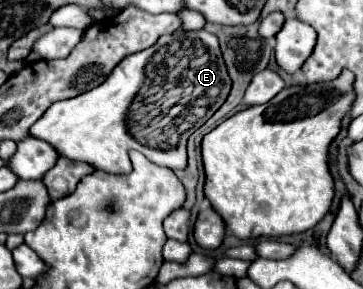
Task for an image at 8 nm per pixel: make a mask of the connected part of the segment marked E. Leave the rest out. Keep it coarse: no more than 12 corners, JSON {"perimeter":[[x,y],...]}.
{"perimeter":[[177,30],[31,126],[69,160],[171,170],[227,100],[219,40]]}

